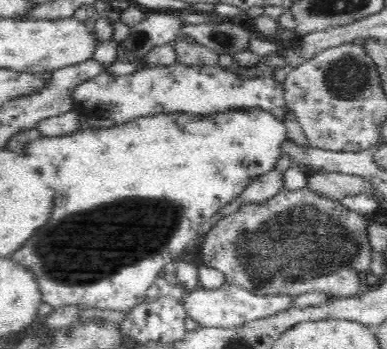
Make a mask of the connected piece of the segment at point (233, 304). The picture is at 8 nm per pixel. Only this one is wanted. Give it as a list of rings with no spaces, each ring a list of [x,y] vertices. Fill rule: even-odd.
[[[224,282],[221,288],[207,289],[198,287],[187,291],[181,299],[186,316],[204,327],[233,328],[246,322],[287,310],[293,305],[293,297],[287,295],[255,296],[241,286]]]

